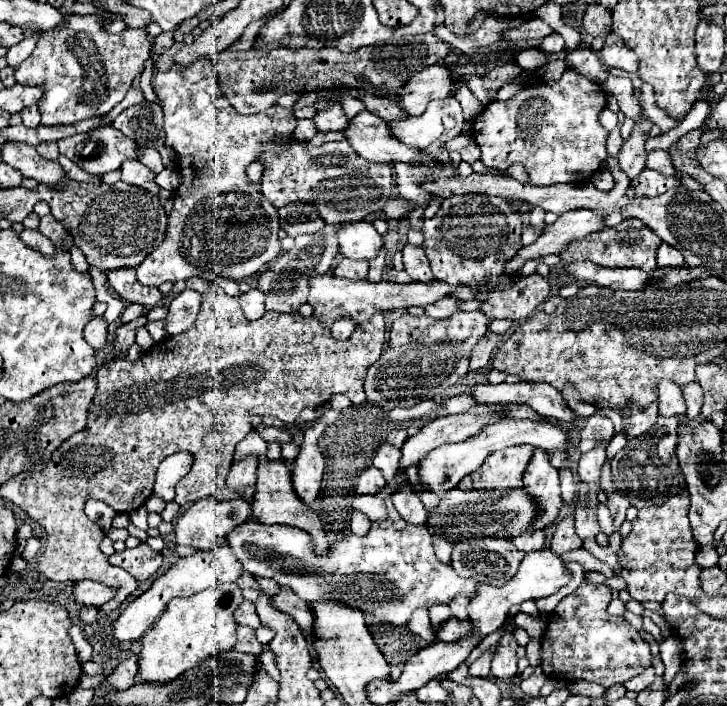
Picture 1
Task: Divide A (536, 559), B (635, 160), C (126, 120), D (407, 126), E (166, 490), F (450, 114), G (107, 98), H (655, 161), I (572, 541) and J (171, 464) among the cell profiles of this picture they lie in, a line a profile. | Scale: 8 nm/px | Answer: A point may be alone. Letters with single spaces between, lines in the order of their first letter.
A
B
C
D F
E J
G
H
I

